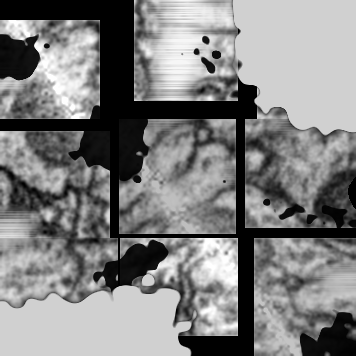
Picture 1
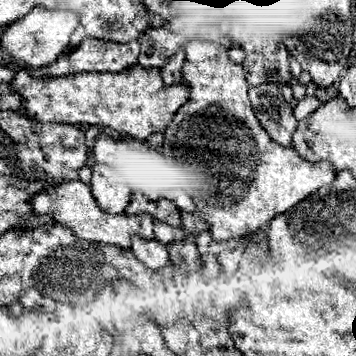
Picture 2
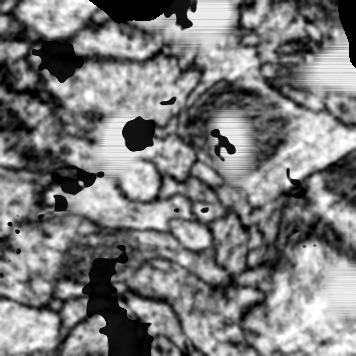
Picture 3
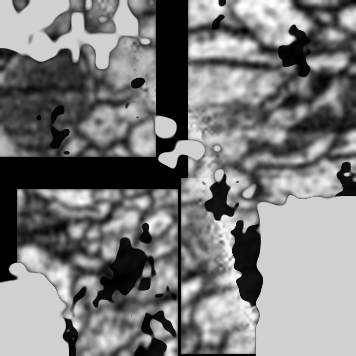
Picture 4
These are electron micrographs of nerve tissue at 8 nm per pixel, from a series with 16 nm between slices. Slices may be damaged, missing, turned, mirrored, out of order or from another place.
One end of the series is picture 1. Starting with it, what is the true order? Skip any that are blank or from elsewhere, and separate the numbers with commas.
1, 2, 3, 4

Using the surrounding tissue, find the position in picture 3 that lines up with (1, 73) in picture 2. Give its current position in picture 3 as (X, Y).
(14, 48)

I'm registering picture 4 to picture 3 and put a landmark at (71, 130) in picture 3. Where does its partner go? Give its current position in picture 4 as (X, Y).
(251, 124)

